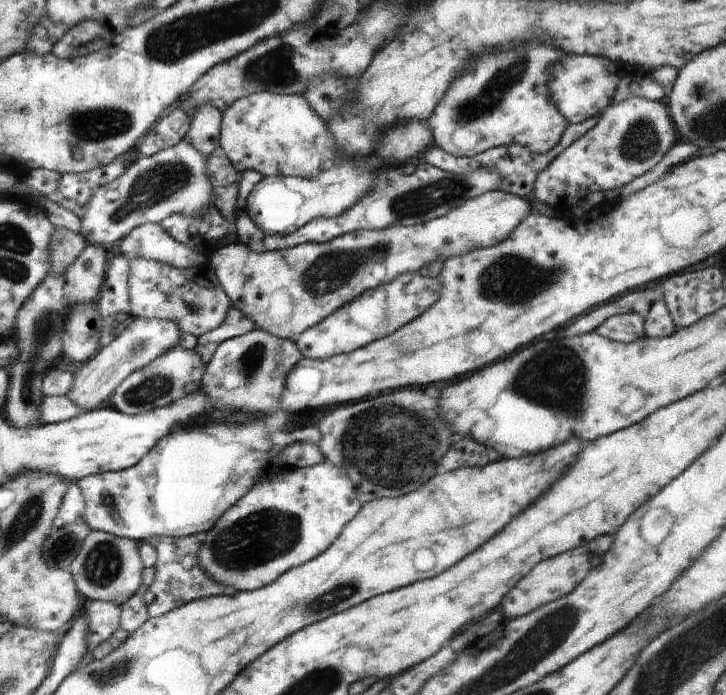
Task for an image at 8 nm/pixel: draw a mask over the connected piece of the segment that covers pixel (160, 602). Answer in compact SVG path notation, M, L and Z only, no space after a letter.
M188 535L187 537L148 537L146 542L150 543L158 553L154 567L156 574L154 582L150 588L143 594L148 614L150 617L156 617L174 610L181 604L206 597L216 595L233 595L236 591L233 588L225 587L205 573L198 562L198 553L201 547L202 539L197 535Z

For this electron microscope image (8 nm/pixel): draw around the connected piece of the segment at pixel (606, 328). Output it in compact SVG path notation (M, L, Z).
M636 311L607 318L595 331L621 343L631 343L645 336L645 320Z

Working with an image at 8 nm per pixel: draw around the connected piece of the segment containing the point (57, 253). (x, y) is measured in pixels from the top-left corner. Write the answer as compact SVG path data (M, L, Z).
M59 228L51 239L51 265L55 273L65 273L70 264L84 250L88 243L82 234Z

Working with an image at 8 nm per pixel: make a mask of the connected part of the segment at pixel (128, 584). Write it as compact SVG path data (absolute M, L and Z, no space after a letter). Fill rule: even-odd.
M90 531L70 563L69 572L79 594L93 601L108 601L121 606L140 588L143 562L139 543L104 531Z

